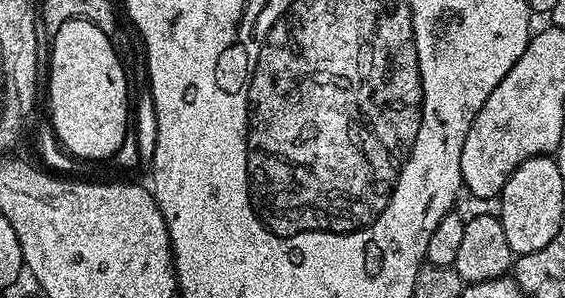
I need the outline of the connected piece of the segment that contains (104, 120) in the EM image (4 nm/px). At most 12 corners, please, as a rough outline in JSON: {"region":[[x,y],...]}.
{"region":[[74,18],[50,39],[50,129],[76,159],[114,159],[127,74]]}

